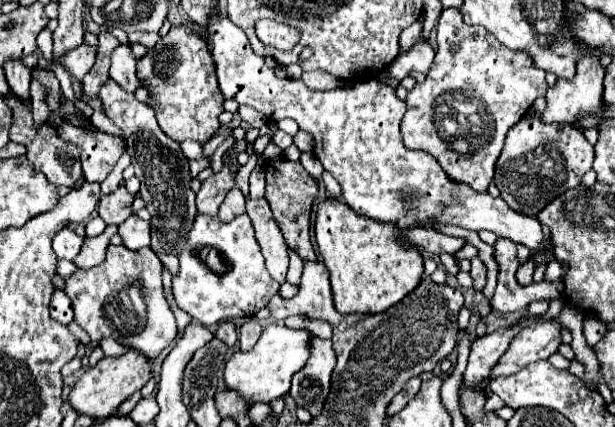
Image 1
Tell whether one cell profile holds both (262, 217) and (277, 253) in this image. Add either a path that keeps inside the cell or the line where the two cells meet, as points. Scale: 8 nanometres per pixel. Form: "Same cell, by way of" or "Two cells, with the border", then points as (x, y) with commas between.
Same cell, by way of (270, 233)

